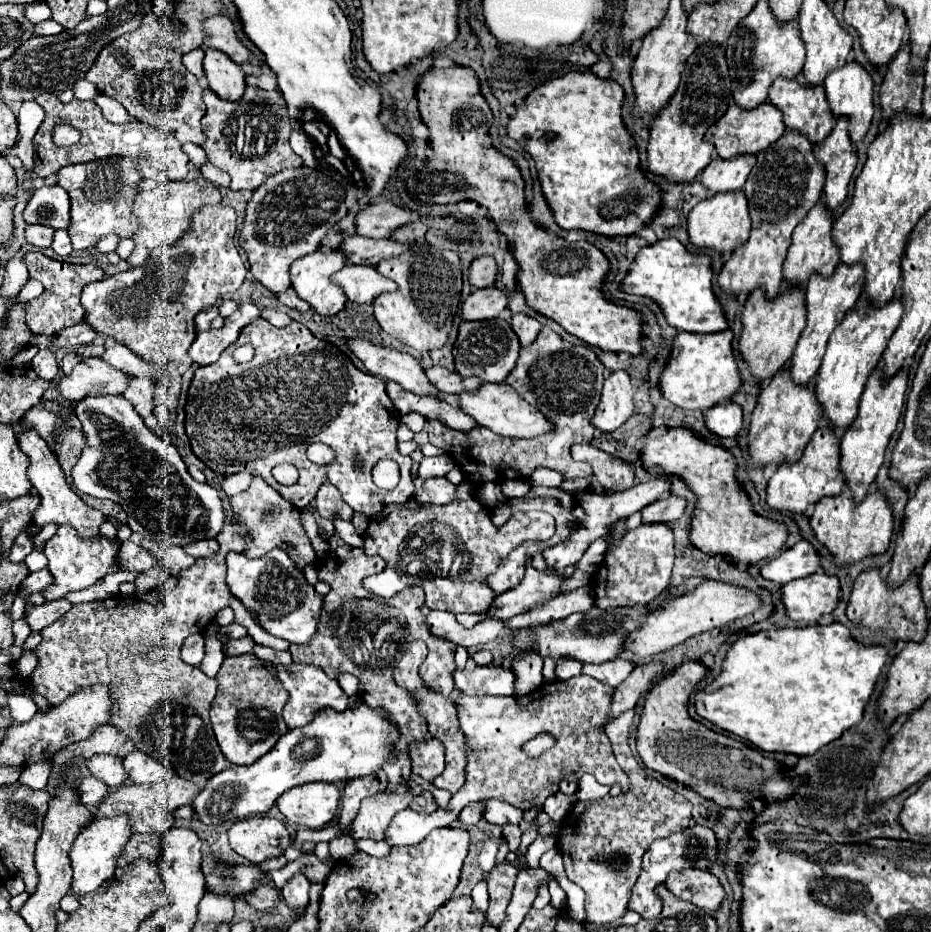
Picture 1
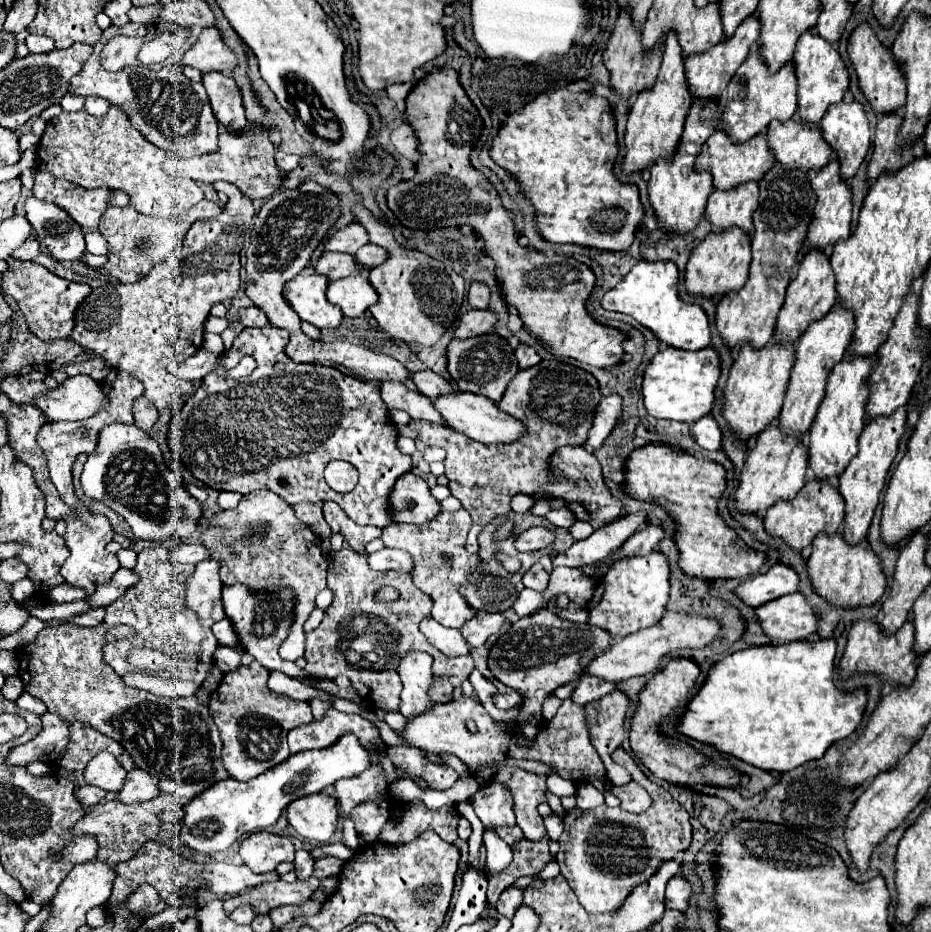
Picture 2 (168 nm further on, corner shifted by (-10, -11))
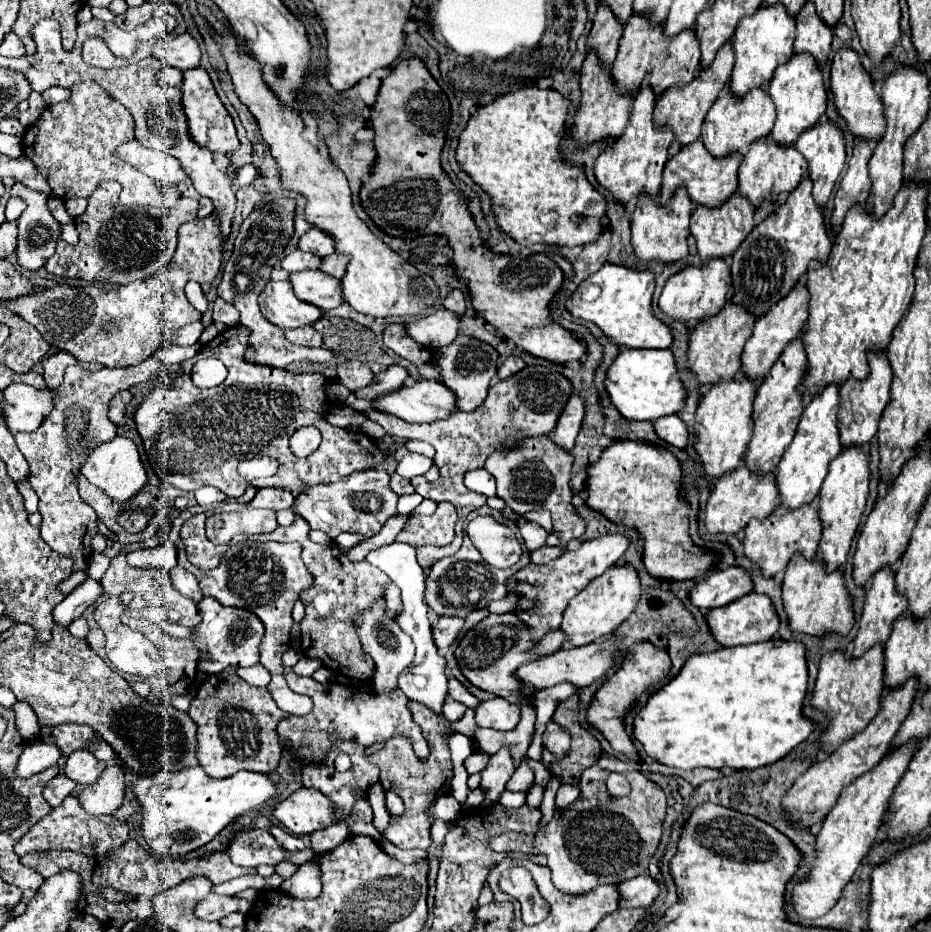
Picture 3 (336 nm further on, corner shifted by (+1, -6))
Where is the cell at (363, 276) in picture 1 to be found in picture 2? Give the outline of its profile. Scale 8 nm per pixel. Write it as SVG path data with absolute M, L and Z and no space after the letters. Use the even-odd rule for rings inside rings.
M346 277L332 281L328 285L326 297L330 303L338 305L348 317L364 315L378 301L378 293L368 277Z

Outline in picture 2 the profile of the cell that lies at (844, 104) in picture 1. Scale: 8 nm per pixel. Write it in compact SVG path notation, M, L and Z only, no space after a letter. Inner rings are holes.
M856 99L850 101L840 101L828 107L826 115L820 121L820 129L824 133L824 139L832 145L832 149L836 151L838 159L840 159L840 175L844 179L850 179L856 175L858 167L862 165L868 149L870 149L870 121L866 117L864 105Z

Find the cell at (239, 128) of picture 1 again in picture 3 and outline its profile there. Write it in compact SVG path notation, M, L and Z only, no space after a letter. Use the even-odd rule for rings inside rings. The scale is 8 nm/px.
M137 140L121 144L115 152L117 152L115 154L117 158L121 158L123 162L141 170L143 174L147 174L153 180L165 180L165 182L171 182L171 184L179 184L179 182L189 180L183 174L183 168L181 168L177 158L163 154L163 152L149 150L149 148L141 146Z

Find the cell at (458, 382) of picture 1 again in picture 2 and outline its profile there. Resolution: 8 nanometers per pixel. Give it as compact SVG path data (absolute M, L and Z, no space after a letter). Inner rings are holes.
M420 371L420 373L414 373L412 375L412 381L416 383L418 391L422 395L426 395L428 399L438 399L442 395L450 395L450 393L456 393L456 389L452 387L452 383L444 377L440 377L438 373L434 371Z

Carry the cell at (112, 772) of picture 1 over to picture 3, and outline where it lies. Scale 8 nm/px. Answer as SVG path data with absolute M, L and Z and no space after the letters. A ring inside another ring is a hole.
M75 750L65 762L65 776L69 776L73 782L81 786L87 786L87 784L93 784L105 768L107 766L99 762L91 752Z

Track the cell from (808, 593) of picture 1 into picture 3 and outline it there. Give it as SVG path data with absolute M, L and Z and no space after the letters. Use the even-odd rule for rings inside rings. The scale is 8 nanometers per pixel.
M749 592L749 594L741 596L739 600L733 600L727 606L711 608L705 618L707 618L707 626L711 630L711 636L715 638L715 642L719 642L725 648L771 640L779 628L779 618L775 614L771 600L765 594L755 594L755 592Z

